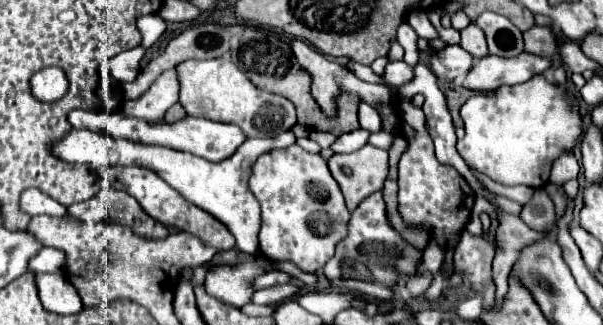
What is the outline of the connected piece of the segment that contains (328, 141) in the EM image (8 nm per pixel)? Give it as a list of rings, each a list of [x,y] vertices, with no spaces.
[[[313,130],[313,132],[309,134],[309,138],[311,138],[311,140],[315,140],[321,148],[329,148],[329,146],[337,140],[331,132],[317,132],[317,130]]]

